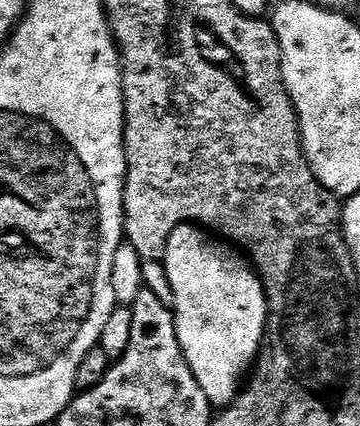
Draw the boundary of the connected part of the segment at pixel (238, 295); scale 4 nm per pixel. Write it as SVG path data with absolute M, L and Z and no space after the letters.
M183 224L177 226L170 235L167 236L164 265L166 267L168 284L171 285L172 296L174 297L174 305L172 307L172 330L180 340L182 355L186 357L188 368L192 372L192 376L195 380L198 381L198 387L204 392L207 403L209 403L211 407L218 406L217 408L225 408L238 397L240 393L240 383L247 377L248 371L253 367L258 352L262 348L262 340L266 337L266 290L263 288L262 282L258 278L258 271L254 269L253 265L251 265L233 245L219 240L213 233L207 232L203 227L197 224Z

